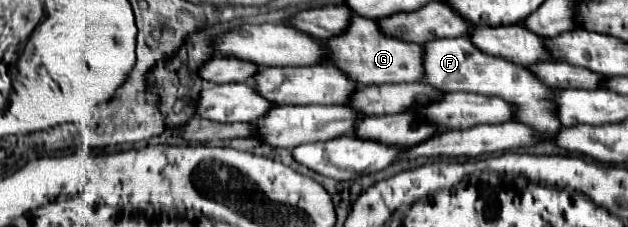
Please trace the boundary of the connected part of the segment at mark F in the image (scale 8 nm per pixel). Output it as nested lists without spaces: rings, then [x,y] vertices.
[[[465,37],[437,39],[437,41],[425,43],[423,67],[425,67],[425,77],[421,77],[421,83],[429,83],[437,91],[467,91],[467,93],[481,93],[487,97],[501,97],[513,107],[511,121],[533,125],[533,131],[541,131],[541,135],[545,133],[555,135],[561,127],[561,123],[555,117],[551,87],[541,83],[525,67],[481,53]]]

